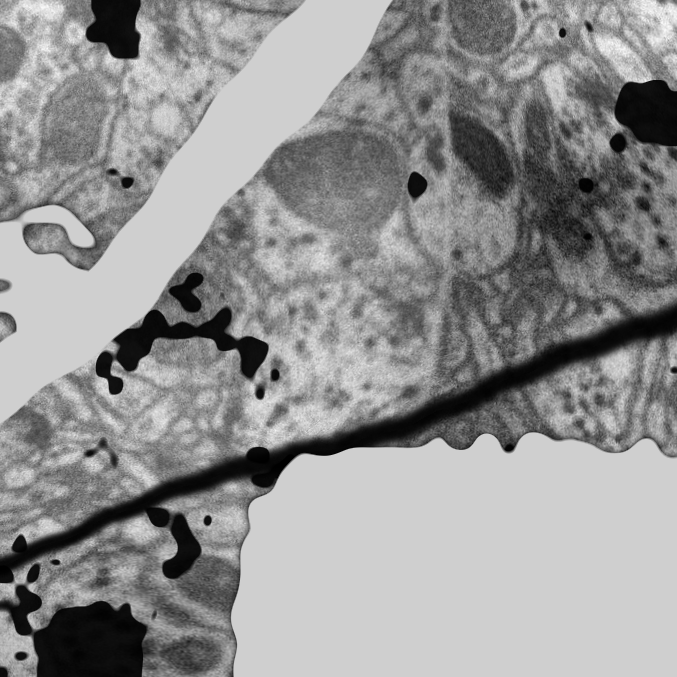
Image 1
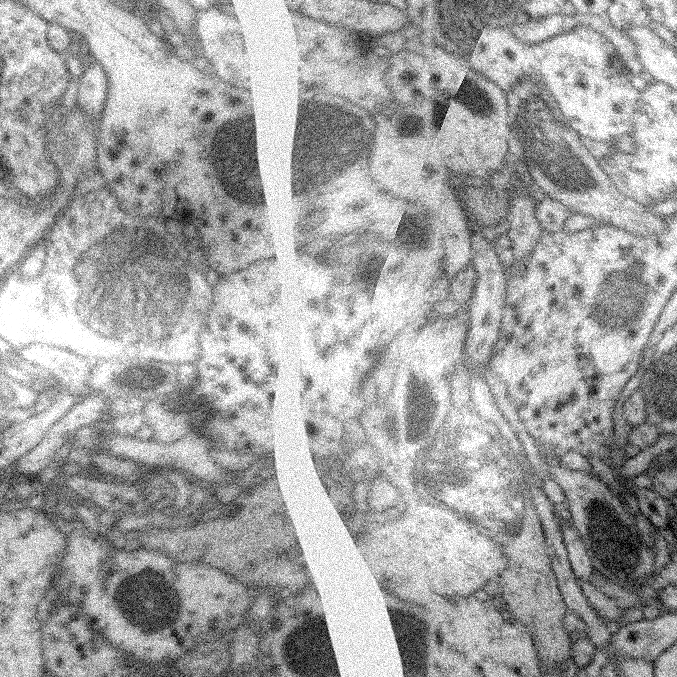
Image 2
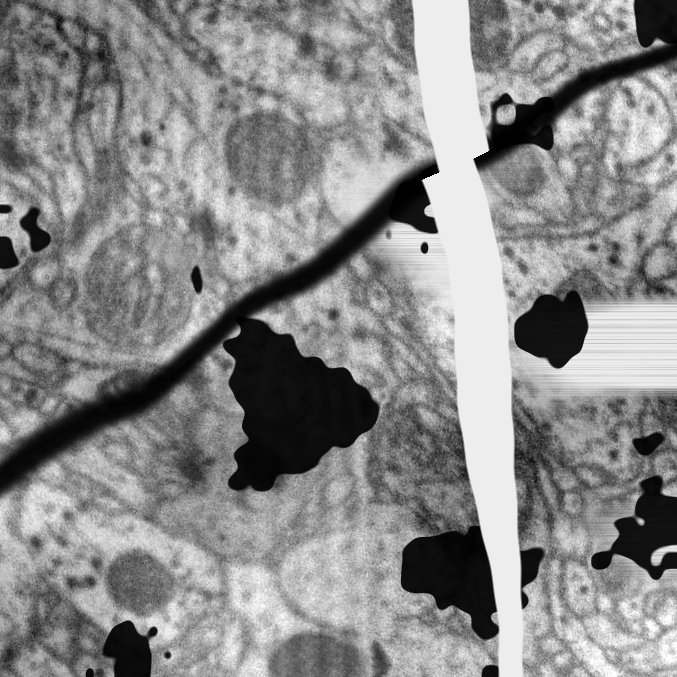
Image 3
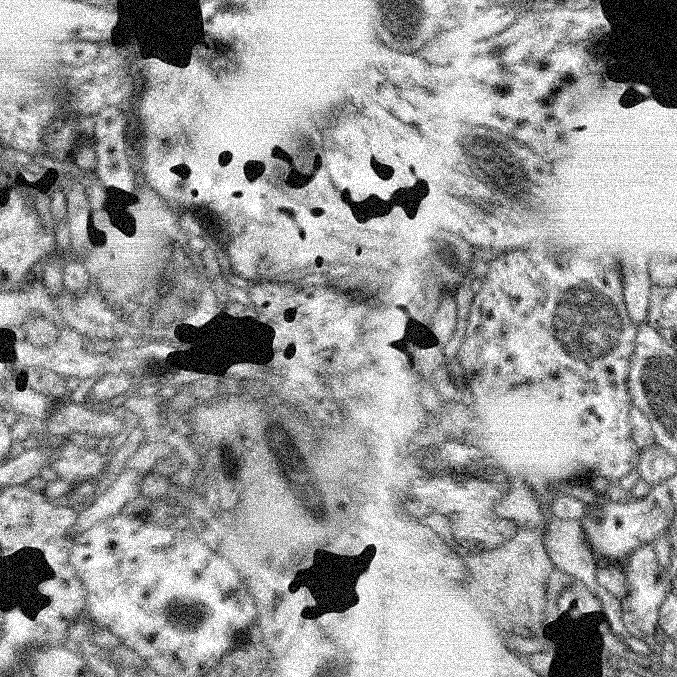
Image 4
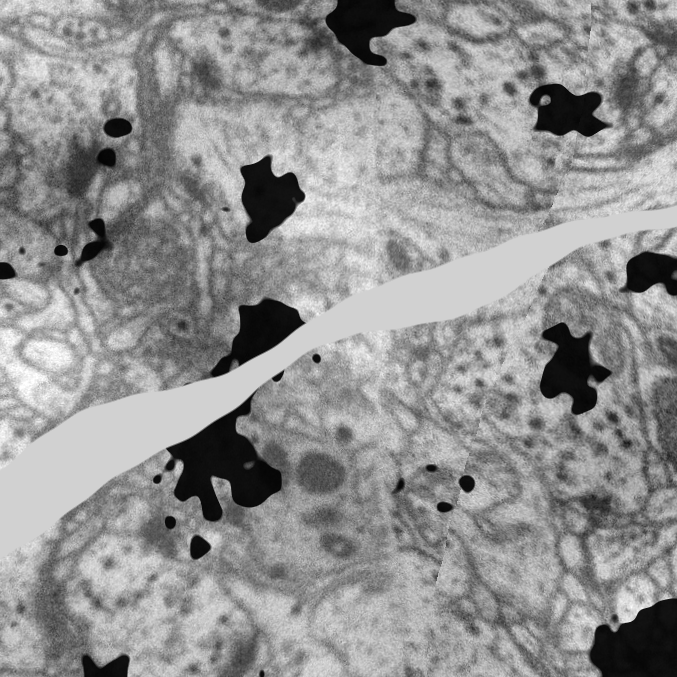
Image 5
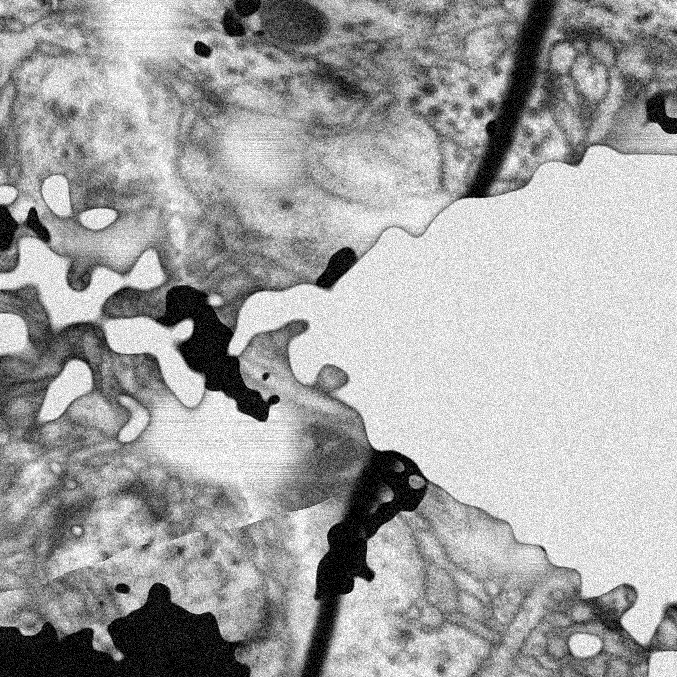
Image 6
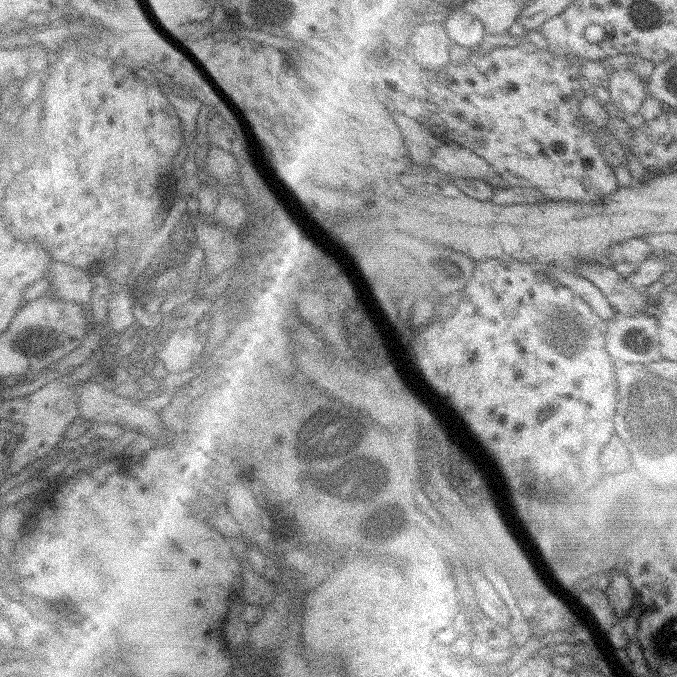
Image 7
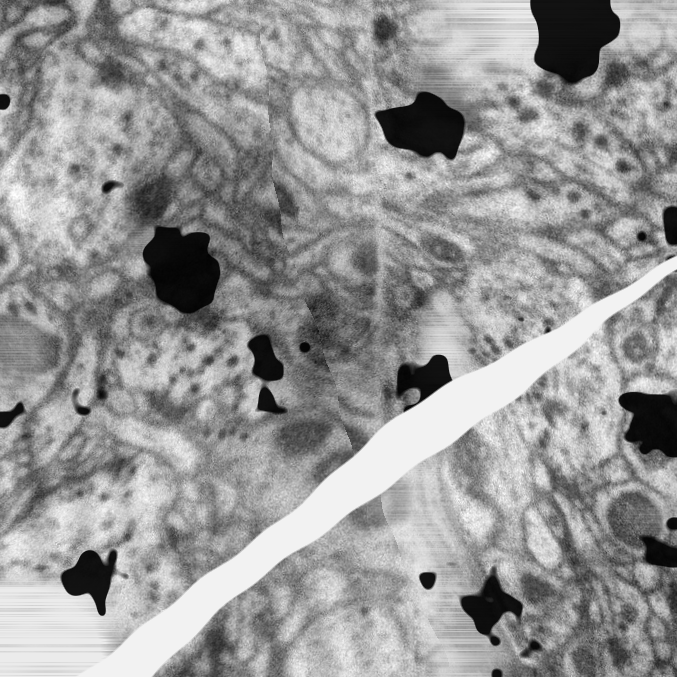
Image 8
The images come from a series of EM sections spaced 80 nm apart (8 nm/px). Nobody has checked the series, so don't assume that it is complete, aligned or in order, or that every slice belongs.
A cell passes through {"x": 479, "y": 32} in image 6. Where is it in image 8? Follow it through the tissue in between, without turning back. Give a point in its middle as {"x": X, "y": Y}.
{"x": 430, "y": 25}

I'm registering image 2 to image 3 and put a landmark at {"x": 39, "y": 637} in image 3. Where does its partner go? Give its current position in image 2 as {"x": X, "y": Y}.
{"x": 37, "y": 653}

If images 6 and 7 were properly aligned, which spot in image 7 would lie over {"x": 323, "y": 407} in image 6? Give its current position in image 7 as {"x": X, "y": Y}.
{"x": 341, "y": 382}

